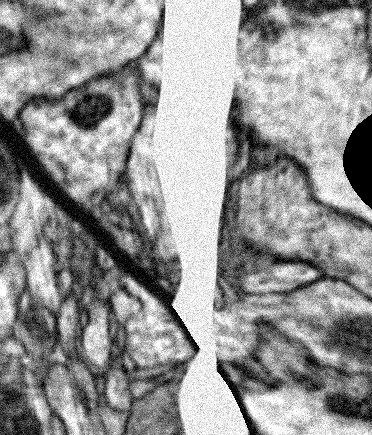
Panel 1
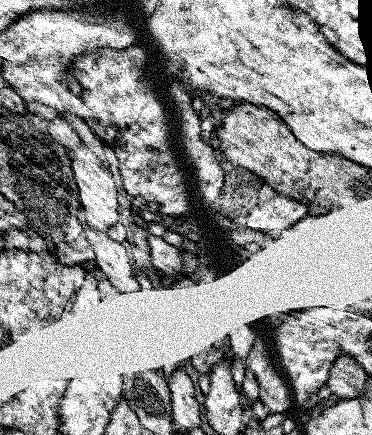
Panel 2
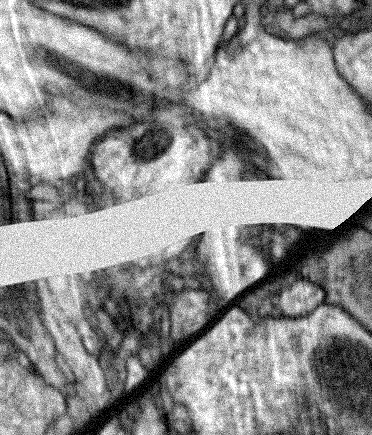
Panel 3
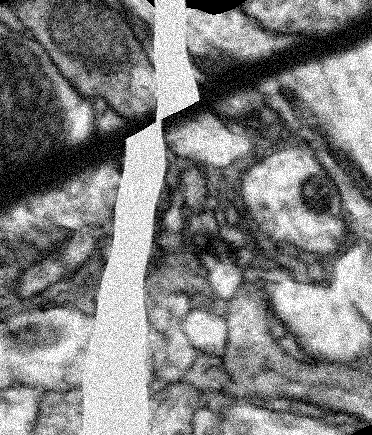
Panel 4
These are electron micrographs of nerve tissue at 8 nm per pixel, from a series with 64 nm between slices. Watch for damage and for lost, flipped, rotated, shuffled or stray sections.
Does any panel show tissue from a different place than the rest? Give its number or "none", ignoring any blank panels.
none

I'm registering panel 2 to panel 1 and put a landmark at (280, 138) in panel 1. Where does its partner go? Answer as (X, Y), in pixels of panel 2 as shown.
(243, 89)

